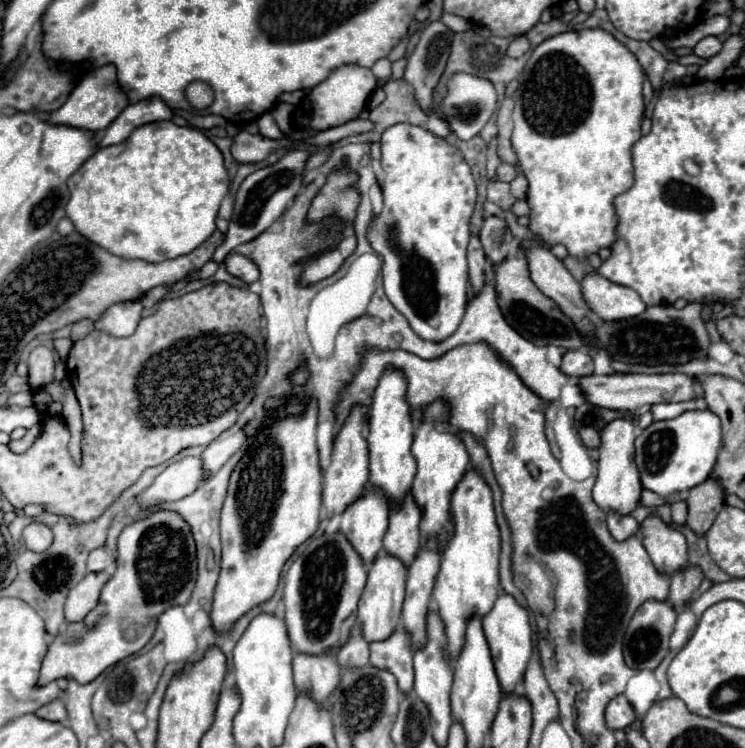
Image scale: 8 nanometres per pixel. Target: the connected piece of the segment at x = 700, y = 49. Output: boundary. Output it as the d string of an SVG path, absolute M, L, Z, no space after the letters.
M708 36L694 46L694 54L700 58L712 58L722 50L722 42L716 36Z

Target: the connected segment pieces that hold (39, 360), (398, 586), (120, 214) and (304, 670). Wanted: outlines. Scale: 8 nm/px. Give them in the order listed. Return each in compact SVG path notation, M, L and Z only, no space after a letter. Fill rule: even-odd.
M38 346L32 350L30 358L28 358L28 384L30 388L36 392L40 388L44 388L46 384L50 384L54 380L54 360L50 356L50 348L48 346Z
M380 552L376 560L370 564L368 582L358 604L358 622L362 624L364 638L368 642L388 638L400 624L400 612L402 612L402 602L404 602L404 578L406 578L404 562L400 562L400 558L388 552Z
M166 120L166 122L150 122L144 124L140 128L136 128L122 144L116 146L108 146L108 148L100 148L96 150L82 166L78 172L74 172L68 178L68 188L70 188L70 200L66 204L66 216L72 220L76 232L80 232L84 238L88 238L90 242L96 242L98 246L104 246L104 250L120 256L120 258L140 258L144 262L164 262L168 258L178 258L184 254L190 254L192 250L196 250L196 246L200 246L202 242L206 242L214 230L216 230L216 214L220 208L222 198L228 194L228 172L224 168L224 160L222 160L222 152L198 130L198 128L188 128L188 126L176 126L174 122Z
M330 652L324 654L304 654L294 656L294 684L298 690L308 692L316 702L328 704L330 692L338 686L340 664Z

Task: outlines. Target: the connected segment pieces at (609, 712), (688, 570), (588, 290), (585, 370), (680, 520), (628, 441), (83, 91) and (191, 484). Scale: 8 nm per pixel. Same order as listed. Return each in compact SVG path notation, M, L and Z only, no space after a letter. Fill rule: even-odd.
M624 694L616 696L608 706L606 706L606 726L612 730L622 730L628 728L636 720L636 712L632 704L626 700Z
M686 566L684 570L676 572L676 574L672 576L668 602L670 602L676 610L682 608L682 606L686 606L686 604L694 598L696 590L698 590L698 586L700 586L700 582L702 582L702 578L704 578L704 576L702 576L702 570L700 570L698 566Z
M596 272L586 274L580 286L582 286L582 296L588 308L600 320L606 320L606 322L626 320L646 310L646 304L640 300L640 296L632 288L614 284Z
M568 350L562 358L560 370L564 374L576 376L576 378L590 376L590 374L594 374L594 360L592 360L590 354L586 354L582 350Z
M684 500L672 502L672 524L684 526L684 522L686 522L686 502Z
M626 412L626 418L618 418L610 422L602 432L602 444L598 448L600 458L598 458L598 478L594 484L594 502L608 514L616 512L620 516L632 514L640 506L640 494L642 494L642 484L640 476L634 464L634 438L636 438L636 426L630 422L632 412Z
M102 66L96 68L94 72L86 74L76 90L68 96L68 102L60 106L60 110L54 110L48 114L48 122L54 126L72 126L88 132L100 132L104 130L124 108L128 106L128 98L116 84L116 68L114 66Z
M184 458L180 462L170 464L156 480L138 496L140 508L146 510L150 506L162 504L162 502L174 502L188 494L192 494L200 484L202 468L200 458Z

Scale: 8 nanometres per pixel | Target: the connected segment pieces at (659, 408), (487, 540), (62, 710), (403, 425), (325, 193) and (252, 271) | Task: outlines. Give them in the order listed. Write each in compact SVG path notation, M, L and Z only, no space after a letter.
M676 402L676 404L654 404L652 406L652 414L654 420L670 420L680 416L686 410L696 410L696 402Z
M466 470L462 480L450 498L450 518L454 532L442 548L442 564L436 574L436 584L432 590L432 602L438 606L438 614L446 624L448 654L454 662L464 644L466 622L478 612L482 618L494 606L500 582L498 582L498 558L500 558L500 530L496 524L492 490L476 470Z
M54 700L46 706L42 706L40 710L36 710L36 716L44 718L44 720L52 720L52 722L64 722L66 720L66 706L62 700Z
M386 368L378 380L368 414L368 446L370 446L370 482L380 486L390 500L402 500L412 486L416 474L416 460L410 452L414 438L414 424L410 418L410 404L406 398L406 374L398 368Z
M346 170L330 174L326 186L320 190L320 194L312 202L308 220L320 220L324 216L336 214L338 218L352 222L356 214L356 206L360 202L356 188L352 188L354 180L356 176Z
M228 254L226 260L224 260L224 266L226 266L226 270L232 276L240 278L246 284L252 284L254 280L258 280L258 268L256 268L256 264L252 260L240 256L240 254Z

